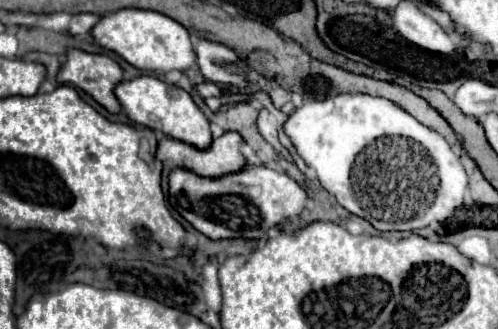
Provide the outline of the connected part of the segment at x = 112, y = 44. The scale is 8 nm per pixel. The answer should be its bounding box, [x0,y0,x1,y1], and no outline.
[92,9,196,73]

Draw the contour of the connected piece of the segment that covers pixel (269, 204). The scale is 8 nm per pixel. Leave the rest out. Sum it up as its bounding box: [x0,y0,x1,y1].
[168,163,306,239]

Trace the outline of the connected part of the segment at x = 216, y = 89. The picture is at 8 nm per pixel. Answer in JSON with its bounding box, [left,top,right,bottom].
[194,83,226,97]

